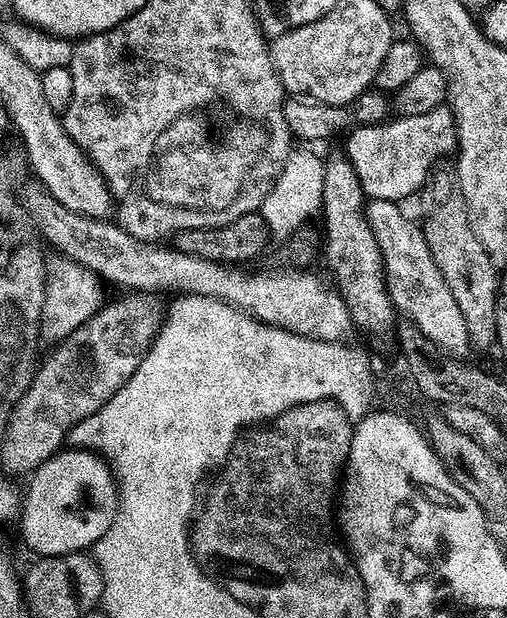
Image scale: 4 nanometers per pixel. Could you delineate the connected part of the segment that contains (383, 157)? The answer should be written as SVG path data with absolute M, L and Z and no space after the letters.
M440 106L430 110L420 110L414 116L400 115L398 119L391 118L381 124L362 126L363 128L357 129L347 140L345 159L352 164L365 196L371 200L402 202L401 200L406 196L414 197L436 167L435 159L445 155L446 152L456 151L457 121L450 107Z

